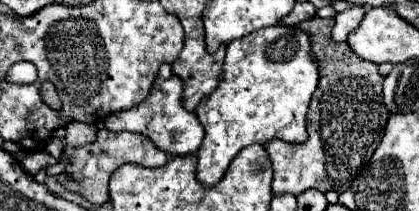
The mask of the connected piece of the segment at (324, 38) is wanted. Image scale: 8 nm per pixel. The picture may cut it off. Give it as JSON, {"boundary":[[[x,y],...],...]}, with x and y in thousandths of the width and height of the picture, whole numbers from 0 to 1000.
{"boundary":[[[742,81],[723,109],[714,109],[718,137],[742,156],[742,213],[747,213],[747,261],[761,289],[761,403],[757,431],[742,469],[737,536],[733,536],[733,621],[737,649],[728,678],[680,678],[671,659],[652,659],[647,678],[632,687],[637,735],[652,773],[652,915],[699,915],[714,924],[733,896],[761,896],[761,905],[814,905],[828,896],[828,858],[842,858],[857,829],[857,801],[876,782],[885,754],[895,697],[909,678],[909,649],[919,630],[919,592],[928,564],[928,526],[914,479],[914,355],[905,346],[905,308],[885,289],[866,289],[852,251],[838,242],[828,204],[804,204],[790,185],[790,137],[795,137],[795,90],[766,90],[766,81]]]}

